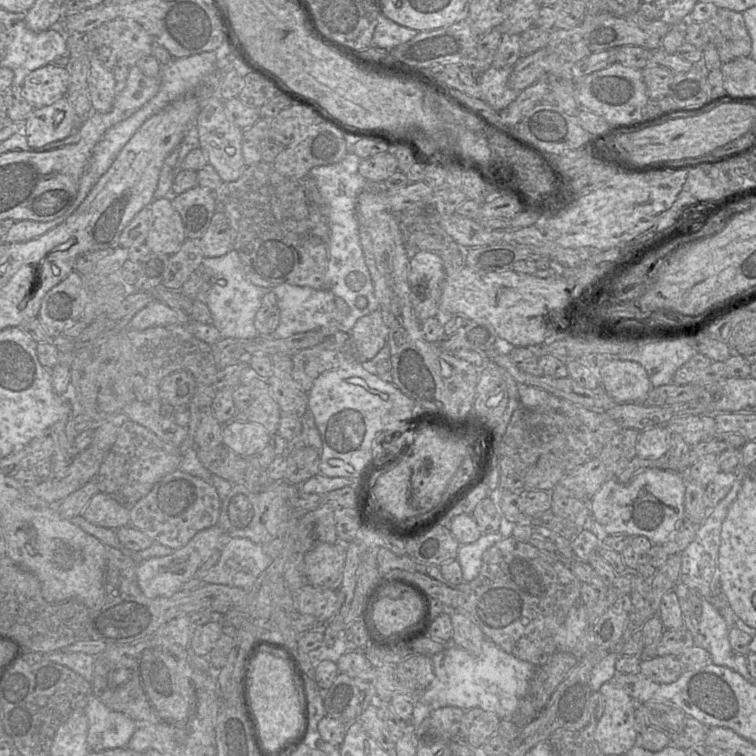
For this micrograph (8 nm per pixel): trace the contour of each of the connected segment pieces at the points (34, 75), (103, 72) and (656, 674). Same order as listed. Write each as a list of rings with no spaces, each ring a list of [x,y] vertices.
[[[47,64],[31,71],[24,79],[21,94],[34,108],[48,106],[65,97],[69,74],[65,67]]]
[[[92,52],[88,74],[88,88],[93,109],[108,112],[116,98],[116,80],[112,70],[105,68]]]
[[[674,655],[648,657],[641,659],[640,662],[640,673],[662,684],[677,681],[684,670],[679,657]]]

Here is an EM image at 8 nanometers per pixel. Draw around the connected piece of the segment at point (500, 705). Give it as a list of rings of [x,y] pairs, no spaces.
[[[485,639],[480,655],[472,655],[466,650],[449,644],[441,652],[431,657],[434,679],[421,695],[421,700],[432,705],[432,710],[442,706],[458,707],[462,710],[481,708],[499,716],[500,719],[514,719],[522,698],[528,693],[536,666],[507,653],[489,639]]]

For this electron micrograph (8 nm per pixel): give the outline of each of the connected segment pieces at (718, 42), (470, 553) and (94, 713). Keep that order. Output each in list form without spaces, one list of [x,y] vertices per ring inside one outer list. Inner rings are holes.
[[[719,8],[714,16],[705,21],[694,22],[687,19],[684,21],[684,24],[685,41],[700,50],[702,50],[703,46],[707,43],[713,43],[723,63],[738,57],[750,56],[751,54],[752,40],[741,12]]]
[[[502,515],[498,532],[482,534],[477,541],[459,546],[456,560],[461,566],[464,582],[470,582],[478,576],[484,552],[495,543],[512,536],[513,526],[514,523],[508,521]]]
[[[94,696],[84,711],[88,720],[87,744],[101,743],[104,749],[126,747],[137,729],[132,718],[109,709]]]

